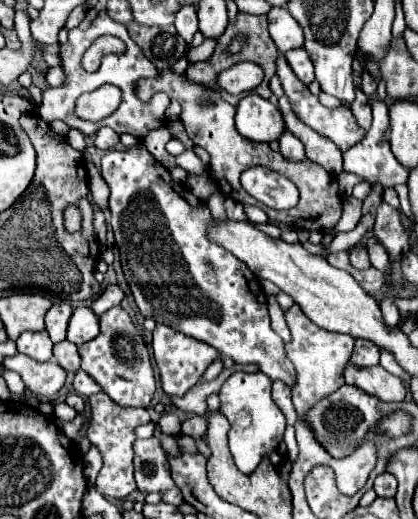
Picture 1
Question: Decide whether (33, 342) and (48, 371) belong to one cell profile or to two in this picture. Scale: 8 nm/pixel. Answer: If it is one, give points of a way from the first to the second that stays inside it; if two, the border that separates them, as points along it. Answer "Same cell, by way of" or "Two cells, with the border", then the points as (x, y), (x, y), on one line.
Two cells, with the border (18, 353), (26, 354), (27, 356), (30, 356), (31, 358), (33, 358), (33, 360), (36, 360), (37, 362), (48, 362), (52, 359)

